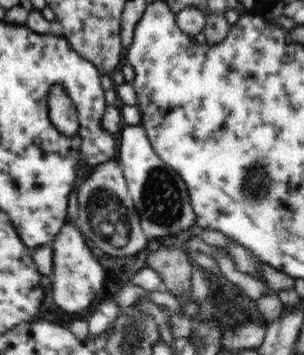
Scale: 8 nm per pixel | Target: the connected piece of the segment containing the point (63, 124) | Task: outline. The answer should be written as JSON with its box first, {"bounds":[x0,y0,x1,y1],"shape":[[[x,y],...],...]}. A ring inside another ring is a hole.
{"bounds":[48,84,79,136],"shape":[[[52,84],[48,92],[49,117],[62,134],[72,136],[79,129],[77,108],[62,84]]]}

